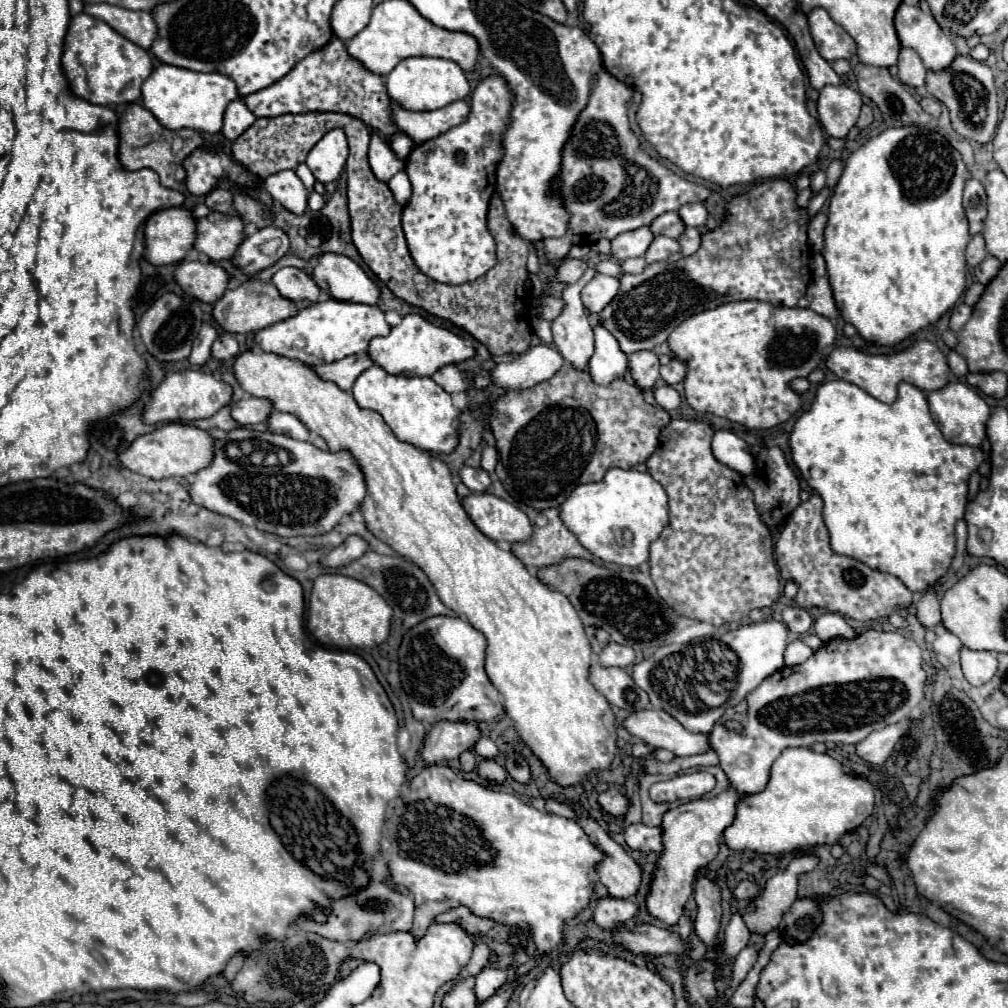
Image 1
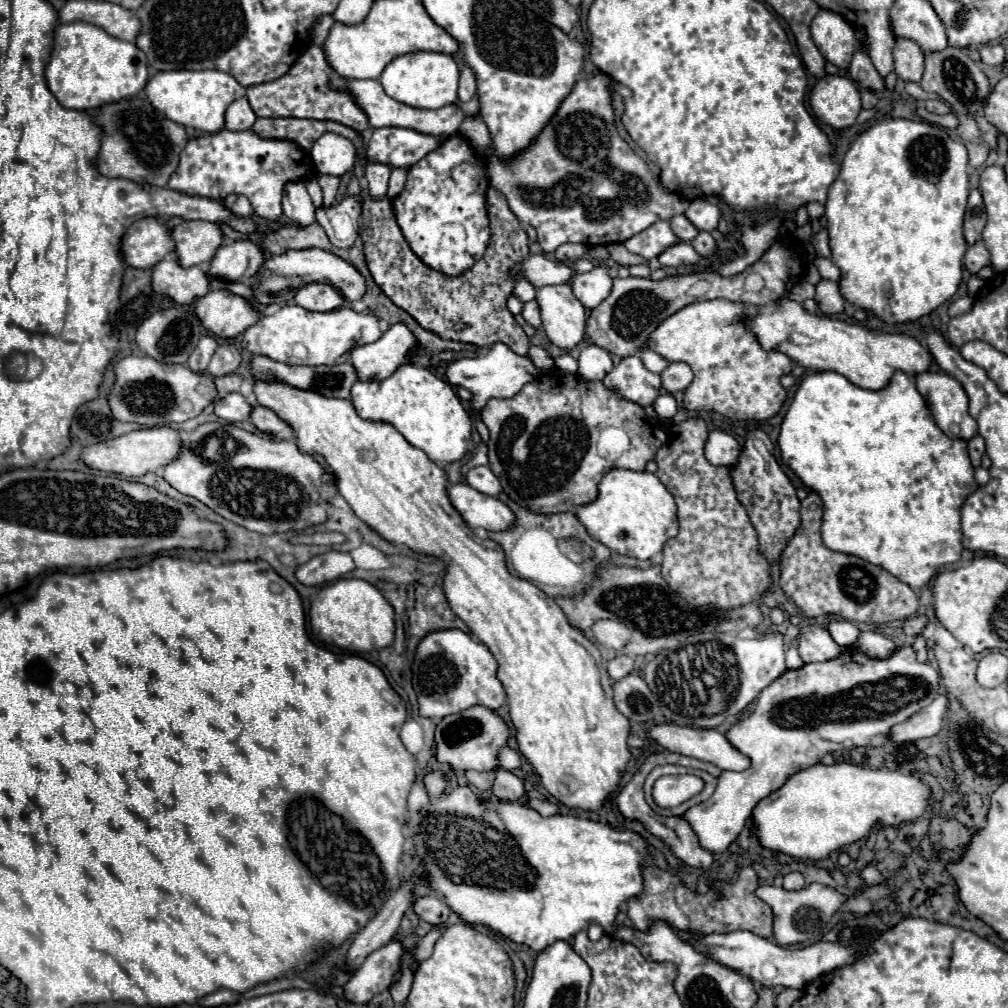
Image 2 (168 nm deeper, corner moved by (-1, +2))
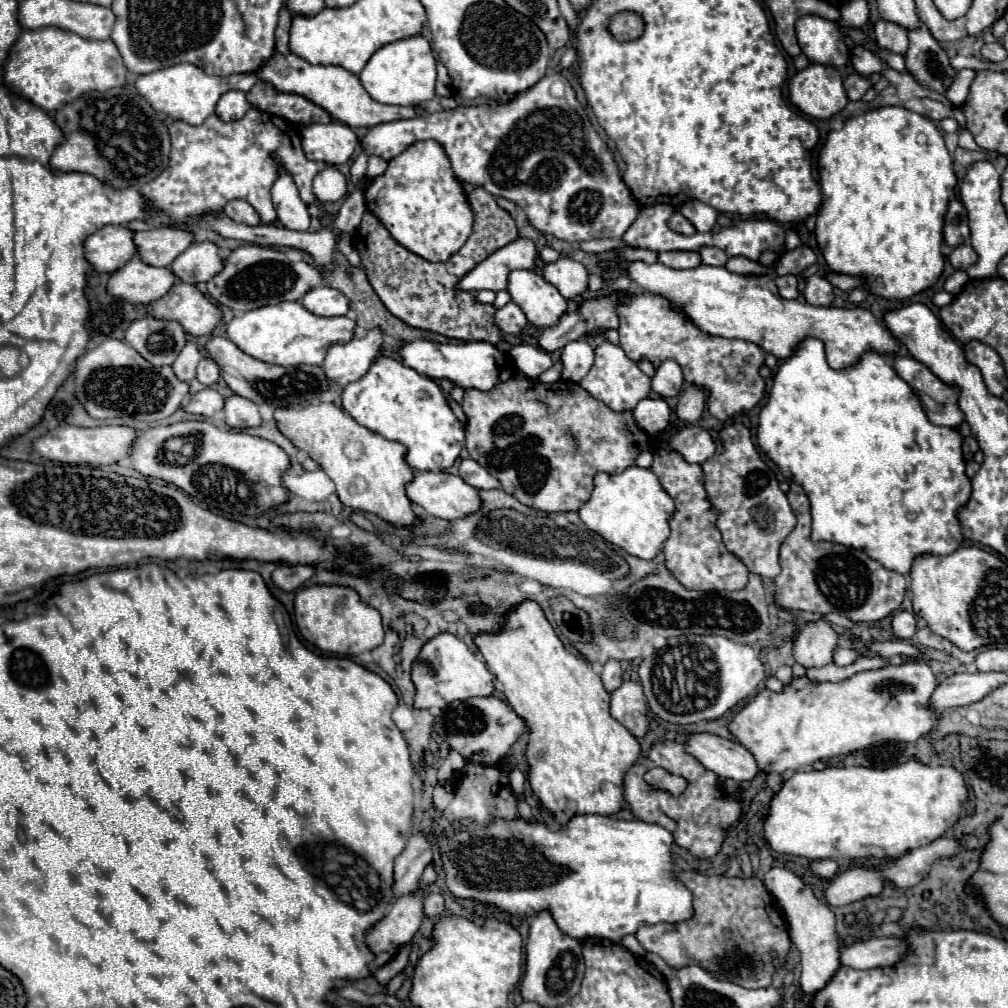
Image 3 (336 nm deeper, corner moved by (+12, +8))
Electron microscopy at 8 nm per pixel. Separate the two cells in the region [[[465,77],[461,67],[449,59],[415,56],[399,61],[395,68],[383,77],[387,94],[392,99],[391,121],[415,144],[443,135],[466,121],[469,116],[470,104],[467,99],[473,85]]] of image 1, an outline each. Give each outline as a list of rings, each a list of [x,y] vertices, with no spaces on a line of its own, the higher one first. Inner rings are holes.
[[[407,57],[399,61],[391,72],[383,77],[387,94],[395,103],[409,111],[434,111],[450,103],[469,99],[473,90],[464,71],[449,59],[433,57]]]
[[[460,100],[434,111],[409,111],[391,101],[391,121],[400,132],[408,135],[415,144],[421,144],[443,135],[449,129],[467,120],[470,104]]]

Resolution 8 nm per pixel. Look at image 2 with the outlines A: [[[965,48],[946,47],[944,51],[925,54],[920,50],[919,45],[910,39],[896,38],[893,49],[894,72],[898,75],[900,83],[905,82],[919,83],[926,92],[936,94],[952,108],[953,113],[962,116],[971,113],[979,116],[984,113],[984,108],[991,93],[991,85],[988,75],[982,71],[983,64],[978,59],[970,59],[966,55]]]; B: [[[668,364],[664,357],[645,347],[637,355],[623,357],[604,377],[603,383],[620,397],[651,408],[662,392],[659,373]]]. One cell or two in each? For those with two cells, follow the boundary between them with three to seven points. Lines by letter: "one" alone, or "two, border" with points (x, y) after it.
A: two, border (925, 54), (924, 68), (919, 82)
B: two, border (639, 354), (643, 364), (649, 370), (658, 374)

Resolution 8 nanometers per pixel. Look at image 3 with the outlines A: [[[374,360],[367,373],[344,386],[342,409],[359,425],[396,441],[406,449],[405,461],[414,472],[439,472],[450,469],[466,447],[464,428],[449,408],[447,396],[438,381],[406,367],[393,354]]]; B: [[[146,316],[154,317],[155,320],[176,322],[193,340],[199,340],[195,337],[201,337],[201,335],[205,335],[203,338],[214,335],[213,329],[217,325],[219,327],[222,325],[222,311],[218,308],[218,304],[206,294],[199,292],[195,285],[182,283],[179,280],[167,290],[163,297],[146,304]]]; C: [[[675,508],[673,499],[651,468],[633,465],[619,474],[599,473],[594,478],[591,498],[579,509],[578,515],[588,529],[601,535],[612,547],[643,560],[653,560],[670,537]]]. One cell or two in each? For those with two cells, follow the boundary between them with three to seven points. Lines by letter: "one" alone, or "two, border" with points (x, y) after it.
A: one
B: one
C: one

